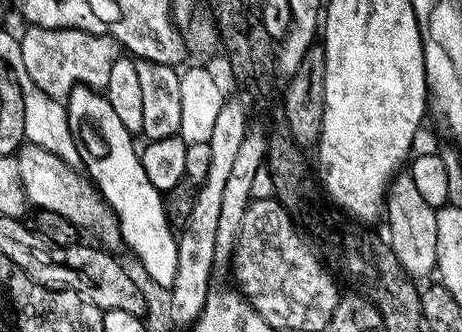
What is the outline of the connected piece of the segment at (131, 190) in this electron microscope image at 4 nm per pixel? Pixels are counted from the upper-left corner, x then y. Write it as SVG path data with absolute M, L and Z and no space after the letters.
M77 87L68 92L66 98L69 125L79 146L83 152L83 172L99 190L100 196L107 208L116 215L118 222L118 235L132 248L134 256L140 260L144 273L156 285L161 285L164 291L171 290L176 272L178 271L178 247L176 246L177 234L168 224L166 211L164 210L164 197L161 190L154 187L154 183L148 177L145 162L136 154L134 135L126 131L122 119L114 111L114 107L108 102L103 92L87 87Z

